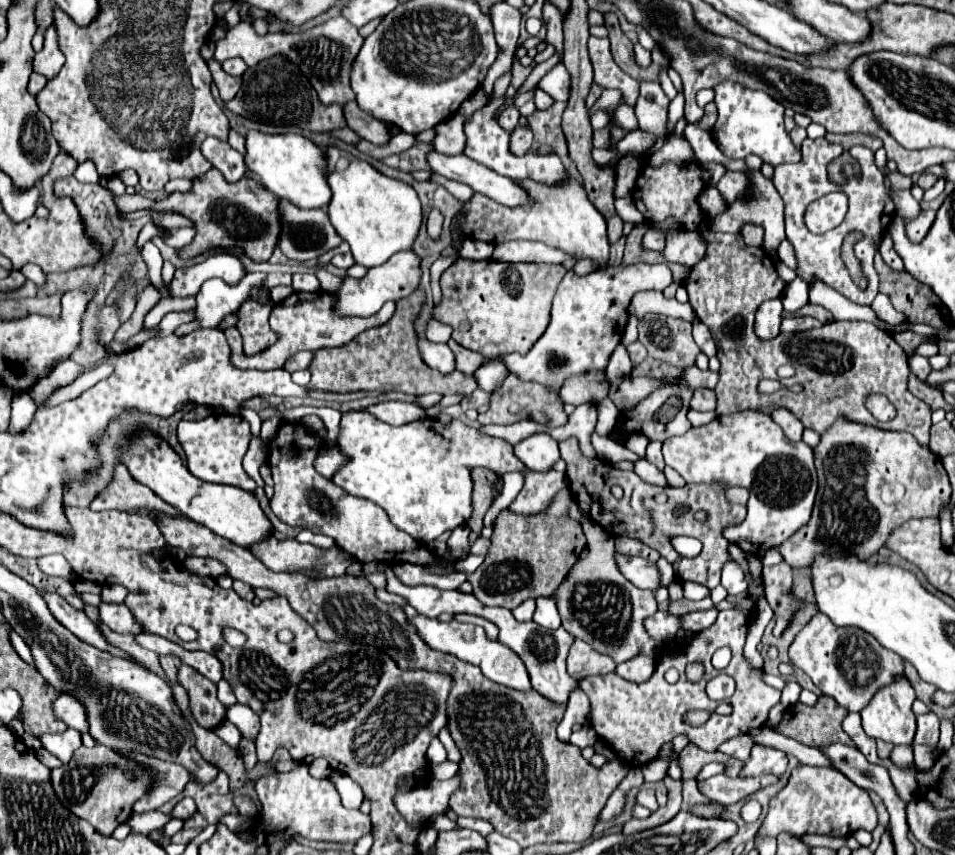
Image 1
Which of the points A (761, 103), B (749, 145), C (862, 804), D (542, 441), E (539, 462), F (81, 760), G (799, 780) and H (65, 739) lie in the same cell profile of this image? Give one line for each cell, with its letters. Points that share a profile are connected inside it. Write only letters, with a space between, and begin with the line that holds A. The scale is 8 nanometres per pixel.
A B
C G
D E
F
H

